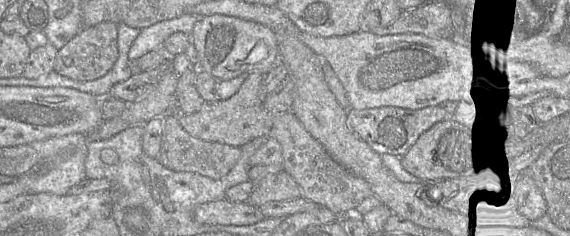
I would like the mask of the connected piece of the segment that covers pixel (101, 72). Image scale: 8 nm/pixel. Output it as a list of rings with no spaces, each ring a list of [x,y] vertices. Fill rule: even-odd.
[[[104,21],[91,27],[81,29],[56,57],[54,71],[76,81],[92,81],[104,76],[118,58],[117,23]]]

